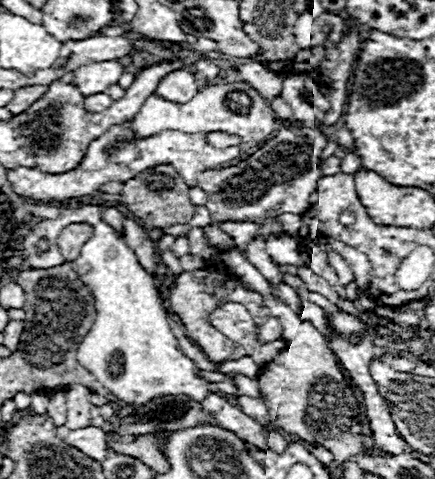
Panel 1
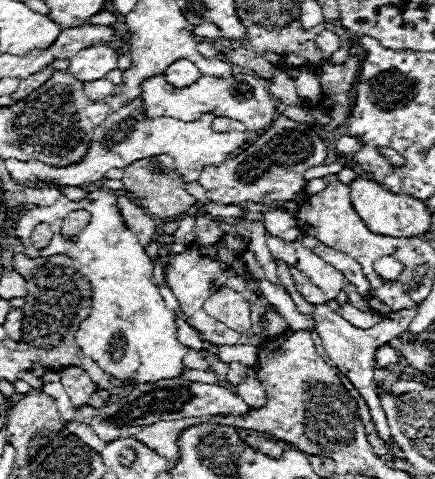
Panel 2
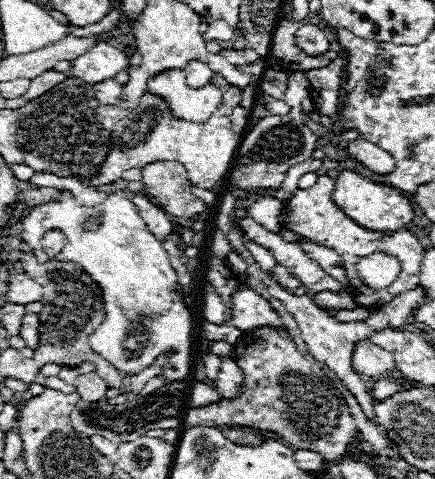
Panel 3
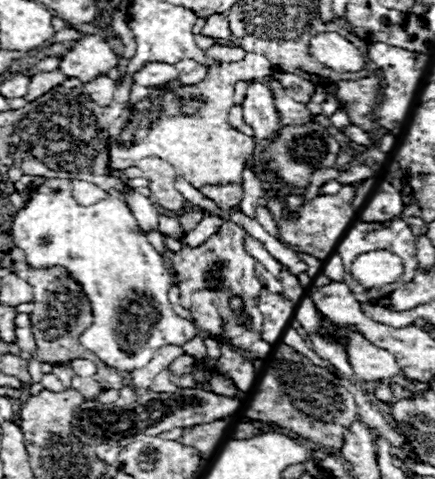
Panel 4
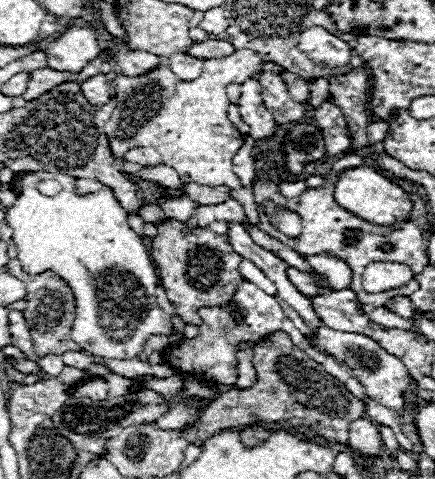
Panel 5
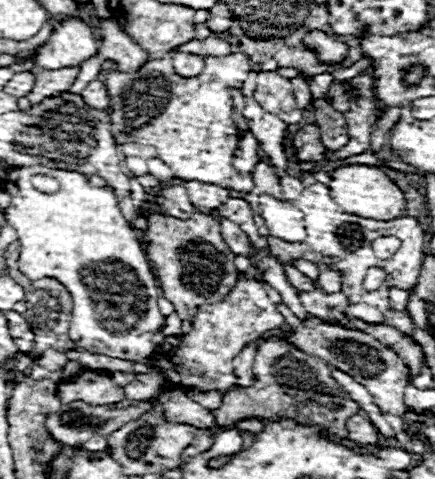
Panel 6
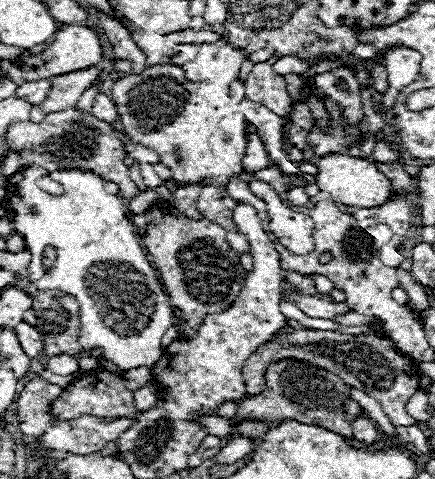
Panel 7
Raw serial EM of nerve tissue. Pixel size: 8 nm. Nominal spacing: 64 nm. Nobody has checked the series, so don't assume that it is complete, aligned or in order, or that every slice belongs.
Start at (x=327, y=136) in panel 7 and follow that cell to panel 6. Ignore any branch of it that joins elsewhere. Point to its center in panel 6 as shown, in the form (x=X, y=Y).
(x=360, y=117)

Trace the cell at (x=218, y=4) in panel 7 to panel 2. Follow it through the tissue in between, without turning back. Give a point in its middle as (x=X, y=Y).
(x=209, y=30)

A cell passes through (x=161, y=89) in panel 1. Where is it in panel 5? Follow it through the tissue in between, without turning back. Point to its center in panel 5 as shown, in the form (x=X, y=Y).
(x=187, y=68)

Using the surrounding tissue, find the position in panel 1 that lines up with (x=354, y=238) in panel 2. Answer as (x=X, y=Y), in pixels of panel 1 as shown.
(x=355, y=226)

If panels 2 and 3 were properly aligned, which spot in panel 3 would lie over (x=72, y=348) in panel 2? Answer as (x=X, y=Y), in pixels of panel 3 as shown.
(x=88, y=353)

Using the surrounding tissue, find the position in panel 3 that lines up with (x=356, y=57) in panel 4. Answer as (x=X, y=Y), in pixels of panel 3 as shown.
(x=327, y=46)

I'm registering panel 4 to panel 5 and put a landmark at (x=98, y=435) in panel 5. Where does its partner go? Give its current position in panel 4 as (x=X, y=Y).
(x=113, y=443)

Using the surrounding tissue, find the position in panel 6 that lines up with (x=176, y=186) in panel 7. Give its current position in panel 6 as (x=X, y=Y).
(x=167, y=178)

